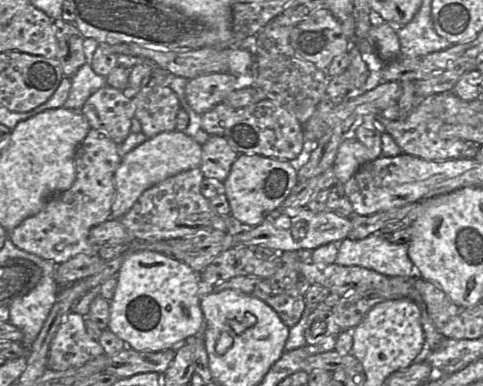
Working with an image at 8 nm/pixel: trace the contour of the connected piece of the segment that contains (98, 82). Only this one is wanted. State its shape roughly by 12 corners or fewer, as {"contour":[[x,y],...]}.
{"contour":[[85,63],[71,77],[63,107],[80,111],[106,85]]}

